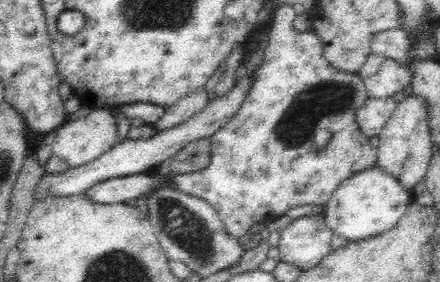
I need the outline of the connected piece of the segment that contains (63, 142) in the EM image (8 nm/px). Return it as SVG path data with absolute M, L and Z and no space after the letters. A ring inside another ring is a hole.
M93 108L87 116L66 120L55 129L56 136L51 143L52 154L64 160L70 168L76 168L108 152L118 142L116 118L110 110L111 108Z

